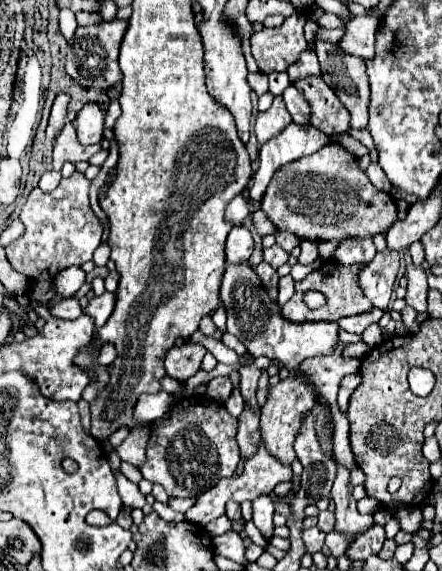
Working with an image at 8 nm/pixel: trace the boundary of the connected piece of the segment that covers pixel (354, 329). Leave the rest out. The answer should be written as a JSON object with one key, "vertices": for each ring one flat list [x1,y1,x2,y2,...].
{"vertices":[[371,310,367,314,357,314,357,316,347,316,347,318,341,318,339,320,339,326,351,334,363,334,363,330,367,326,371,326,373,322,379,322,379,318,383,316,381,310]]}

